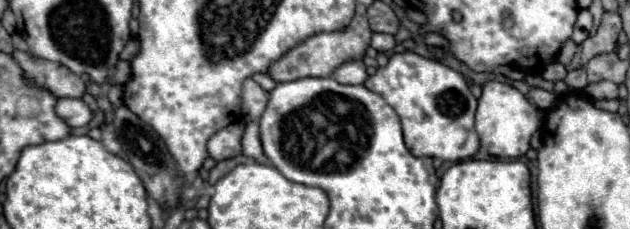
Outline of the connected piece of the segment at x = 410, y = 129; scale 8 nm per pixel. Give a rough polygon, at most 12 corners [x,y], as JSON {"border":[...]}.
{"border":[[394,54],[364,86],[400,116],[414,156],[472,158],[464,76]]}

